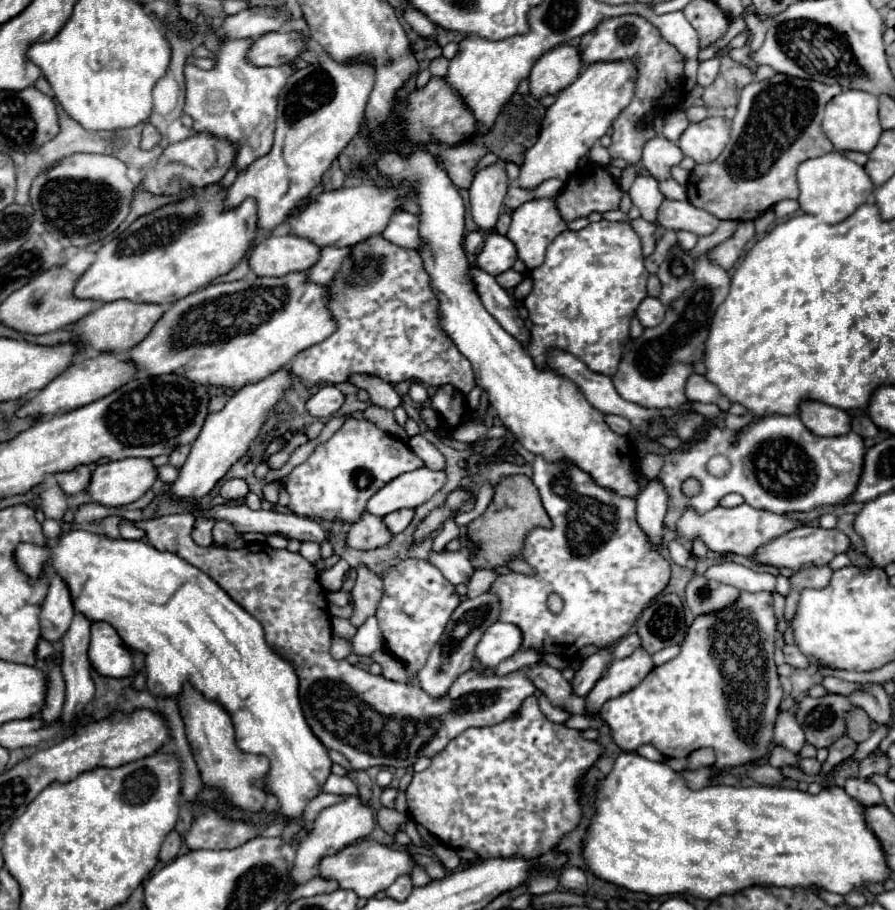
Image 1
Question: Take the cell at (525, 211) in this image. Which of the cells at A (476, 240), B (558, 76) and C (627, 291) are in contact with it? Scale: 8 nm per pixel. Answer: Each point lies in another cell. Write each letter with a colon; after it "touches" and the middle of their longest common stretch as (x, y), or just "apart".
A: apart
B: apart
C: touches (547, 248)

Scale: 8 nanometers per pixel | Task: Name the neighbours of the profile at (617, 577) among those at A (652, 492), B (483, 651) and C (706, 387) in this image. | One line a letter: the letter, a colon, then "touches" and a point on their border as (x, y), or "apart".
A: touches (642, 528)
B: touches (516, 626)
C: apart

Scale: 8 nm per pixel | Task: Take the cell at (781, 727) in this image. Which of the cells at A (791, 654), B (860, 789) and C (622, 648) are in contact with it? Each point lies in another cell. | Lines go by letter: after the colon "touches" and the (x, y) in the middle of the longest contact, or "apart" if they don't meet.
A: apart
B: apart
C: apart

